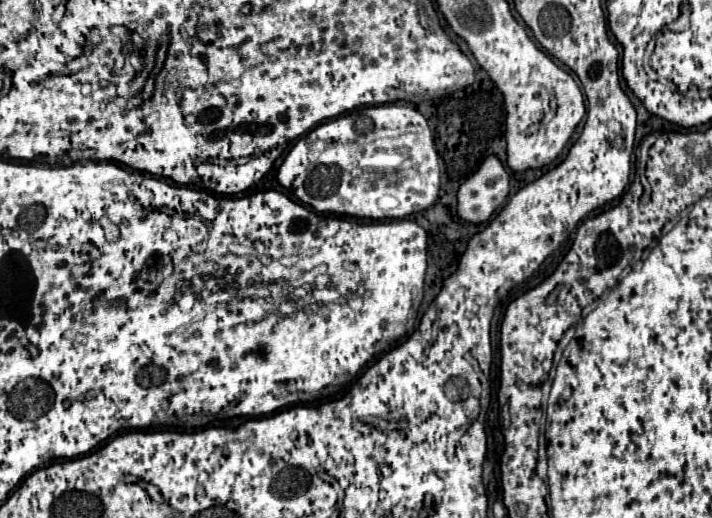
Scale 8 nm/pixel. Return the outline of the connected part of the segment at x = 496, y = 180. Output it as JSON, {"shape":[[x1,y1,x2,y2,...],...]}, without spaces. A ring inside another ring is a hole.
{"shape":[[489,157,481,167,475,172,473,177,469,177,457,193,457,211,459,217,469,223,486,223,493,215,495,209,499,209,509,193,509,177,505,171,505,165,497,157]]}

